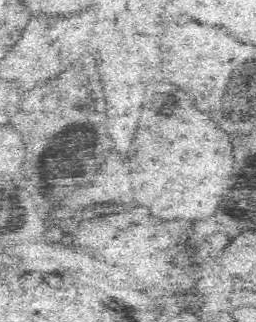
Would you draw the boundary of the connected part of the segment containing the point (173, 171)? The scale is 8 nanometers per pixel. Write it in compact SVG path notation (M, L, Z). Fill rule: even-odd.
M169 83L147 91L139 113L133 145L126 154L131 165L136 205L147 207L155 219L165 223L217 219L217 205L230 180L229 136L213 127L201 111L193 107L189 95Z

